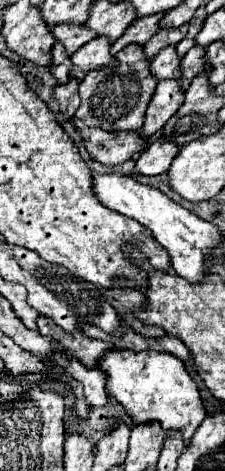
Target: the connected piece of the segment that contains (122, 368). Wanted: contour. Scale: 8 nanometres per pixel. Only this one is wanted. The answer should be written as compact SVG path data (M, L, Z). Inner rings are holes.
M107 350L99 358L99 368L107 376L105 388L109 396L123 404L125 412L133 418L135 424L157 420L165 430L179 430L185 444L189 444L201 420L207 416L197 392L197 384L187 374L183 362L173 354L157 350Z

